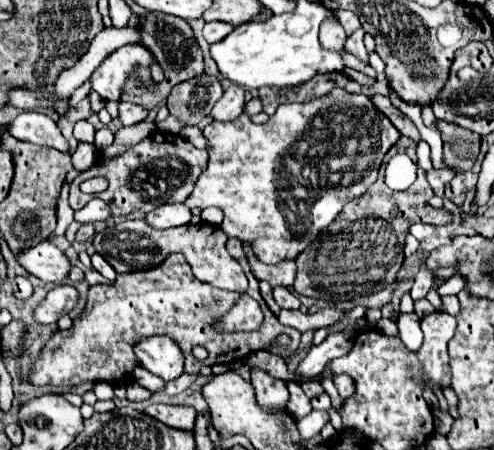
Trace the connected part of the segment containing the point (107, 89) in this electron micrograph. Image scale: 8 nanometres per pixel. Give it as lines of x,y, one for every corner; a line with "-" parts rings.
122,45
100,63
100,67
90,77
90,85
104,101
120,101
124,81
140,67
148,67
154,79
162,79
162,67
146,45

